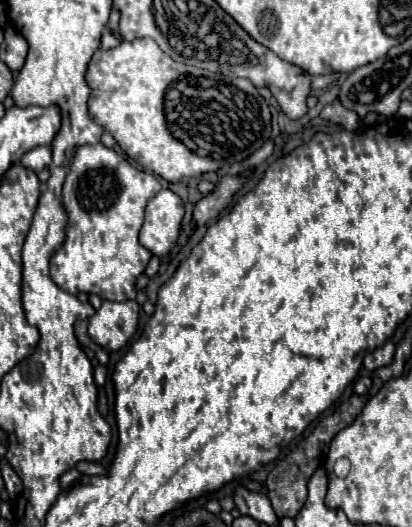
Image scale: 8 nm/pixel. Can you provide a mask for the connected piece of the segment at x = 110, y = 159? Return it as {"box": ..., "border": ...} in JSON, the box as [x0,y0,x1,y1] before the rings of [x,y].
{"box":[50,146,162,300],"border":[[[100,146],[100,152],[84,150],[82,158],[74,160],[74,164],[76,166],[70,168],[70,174],[66,176],[62,188],[64,206],[68,210],[66,240],[50,260],[50,276],[62,290],[70,294],[86,292],[86,294],[98,294],[102,300],[134,300],[136,296],[134,282],[144,272],[146,264],[152,258],[152,254],[144,246],[140,246],[138,232],[144,222],[144,208],[148,200],[156,196],[162,190],[162,186],[154,174],[136,170],[124,156],[104,146]]]}

